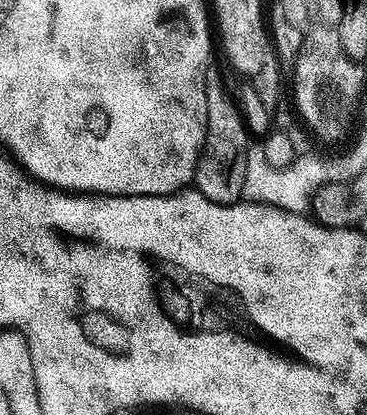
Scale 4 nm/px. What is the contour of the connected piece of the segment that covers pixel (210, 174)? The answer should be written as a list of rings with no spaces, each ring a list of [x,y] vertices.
[[[209,63],[203,74],[203,92],[207,96],[207,130],[193,175],[196,191],[216,204],[235,204],[243,197],[243,177],[247,171],[247,150],[251,147],[251,133],[245,127],[238,101],[229,97],[216,63]]]

